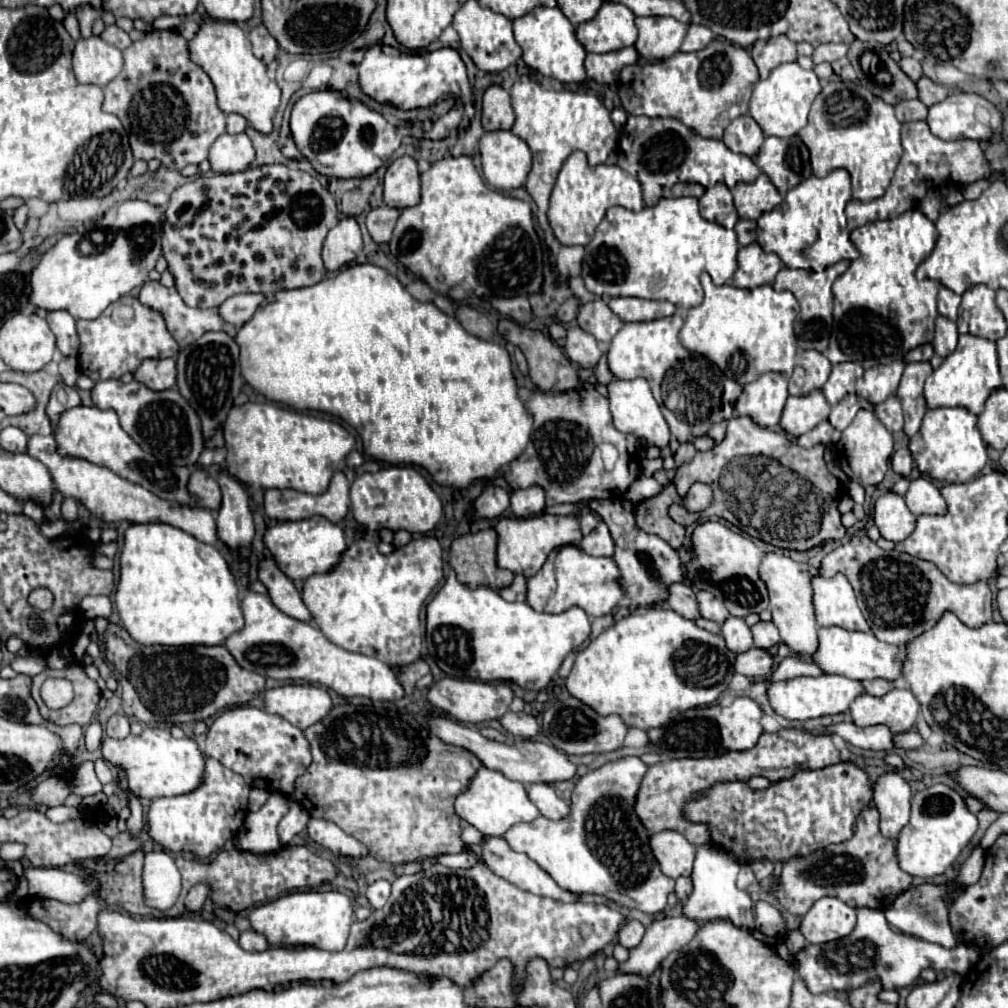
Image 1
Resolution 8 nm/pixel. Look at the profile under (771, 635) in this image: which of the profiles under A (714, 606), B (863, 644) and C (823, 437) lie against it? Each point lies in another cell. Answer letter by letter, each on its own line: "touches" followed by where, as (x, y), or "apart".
A: apart
B: apart
C: apart

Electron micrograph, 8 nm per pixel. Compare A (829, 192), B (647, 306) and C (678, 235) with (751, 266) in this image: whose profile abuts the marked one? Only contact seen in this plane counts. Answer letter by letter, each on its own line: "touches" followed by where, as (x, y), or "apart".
A: touches (771, 251)
B: apart
C: touches (737, 264)

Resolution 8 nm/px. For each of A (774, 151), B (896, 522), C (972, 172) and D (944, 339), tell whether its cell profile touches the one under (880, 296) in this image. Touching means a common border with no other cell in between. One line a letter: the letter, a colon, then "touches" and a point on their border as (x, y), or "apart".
A: apart
B: apart
C: touches (883, 219)
D: touches (934, 328)

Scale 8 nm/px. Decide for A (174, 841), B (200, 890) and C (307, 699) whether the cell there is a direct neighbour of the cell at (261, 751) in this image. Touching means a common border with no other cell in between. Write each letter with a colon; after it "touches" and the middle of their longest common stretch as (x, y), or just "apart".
A: touches (230, 769)
B: apart
C: touches (282, 717)

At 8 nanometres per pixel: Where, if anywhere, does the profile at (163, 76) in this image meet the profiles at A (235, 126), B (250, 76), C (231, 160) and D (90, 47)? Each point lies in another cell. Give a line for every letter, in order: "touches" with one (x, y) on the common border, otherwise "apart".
A: touches (225, 123)
B: touches (208, 77)
C: touches (212, 144)
D: touches (118, 72)

